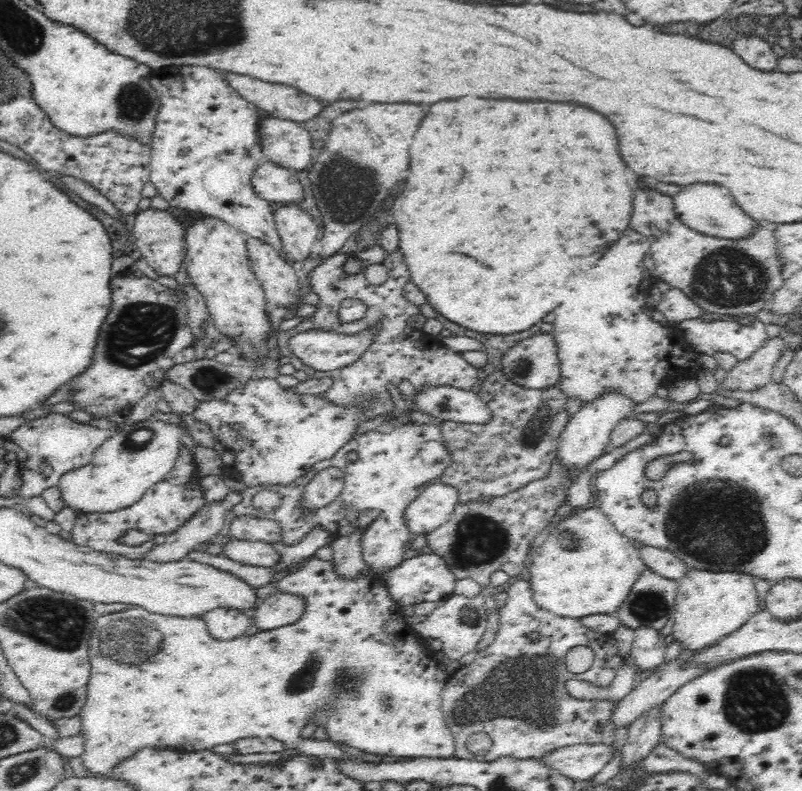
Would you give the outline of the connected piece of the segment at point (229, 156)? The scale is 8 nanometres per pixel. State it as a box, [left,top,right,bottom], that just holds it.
[150,65,281,248]

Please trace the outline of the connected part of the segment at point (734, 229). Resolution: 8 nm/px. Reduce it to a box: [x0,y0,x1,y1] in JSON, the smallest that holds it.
[673,182,754,239]

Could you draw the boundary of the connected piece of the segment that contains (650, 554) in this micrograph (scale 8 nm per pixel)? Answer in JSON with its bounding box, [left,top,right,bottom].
[639,544,689,580]

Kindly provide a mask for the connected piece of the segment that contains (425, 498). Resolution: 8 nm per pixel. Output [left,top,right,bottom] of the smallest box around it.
[406,481,460,540]

